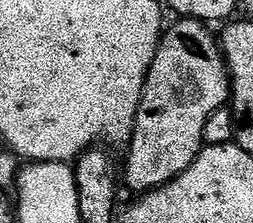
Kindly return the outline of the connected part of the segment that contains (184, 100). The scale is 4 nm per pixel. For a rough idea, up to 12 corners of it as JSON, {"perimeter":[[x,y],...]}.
{"perimeter":[[183,17],[163,32],[124,175],[135,193],[203,152],[232,93],[215,34]]}

